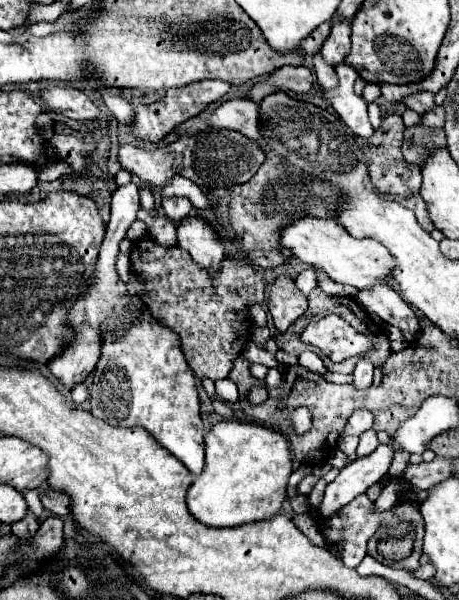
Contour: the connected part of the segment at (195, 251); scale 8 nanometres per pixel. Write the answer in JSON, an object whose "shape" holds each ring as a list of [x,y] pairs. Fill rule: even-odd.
{"shape":[[[189,216],[185,218],[185,222],[179,222],[177,246],[187,250],[197,264],[209,270],[209,274],[217,274],[217,266],[221,266],[225,248],[209,222],[199,216]]]}

